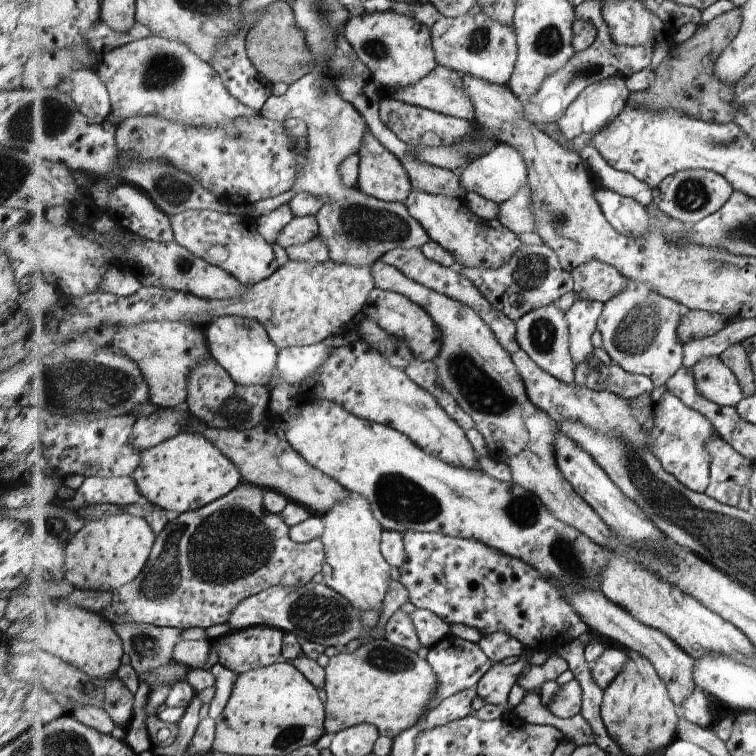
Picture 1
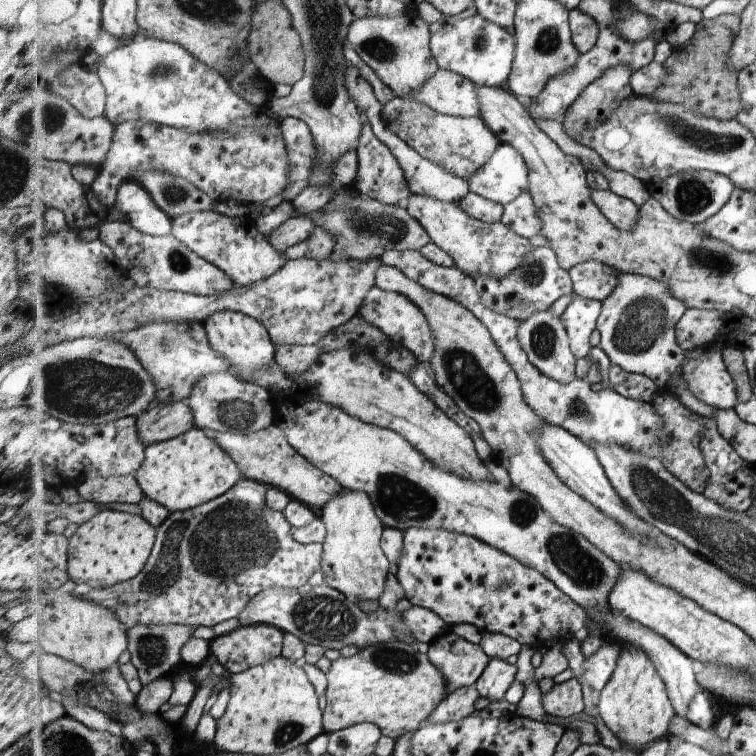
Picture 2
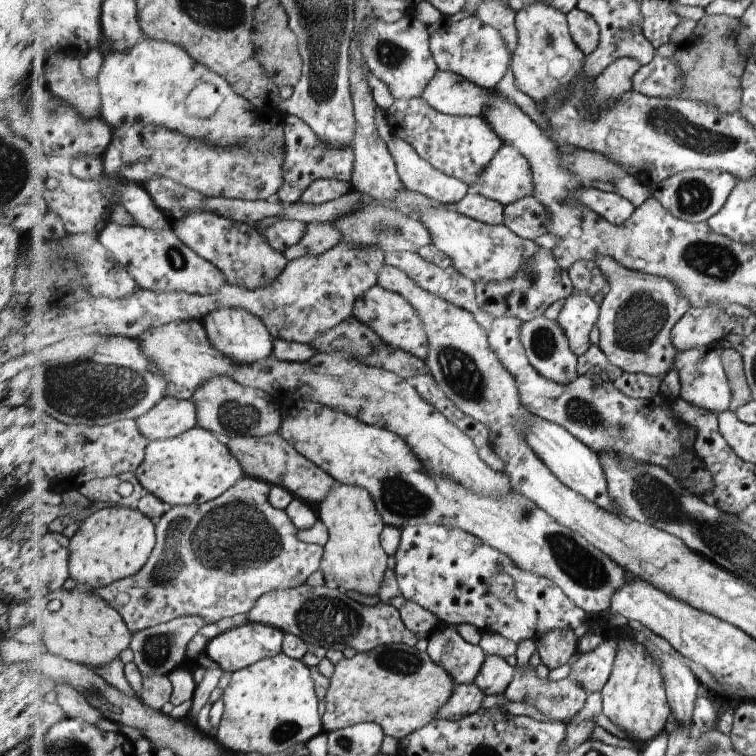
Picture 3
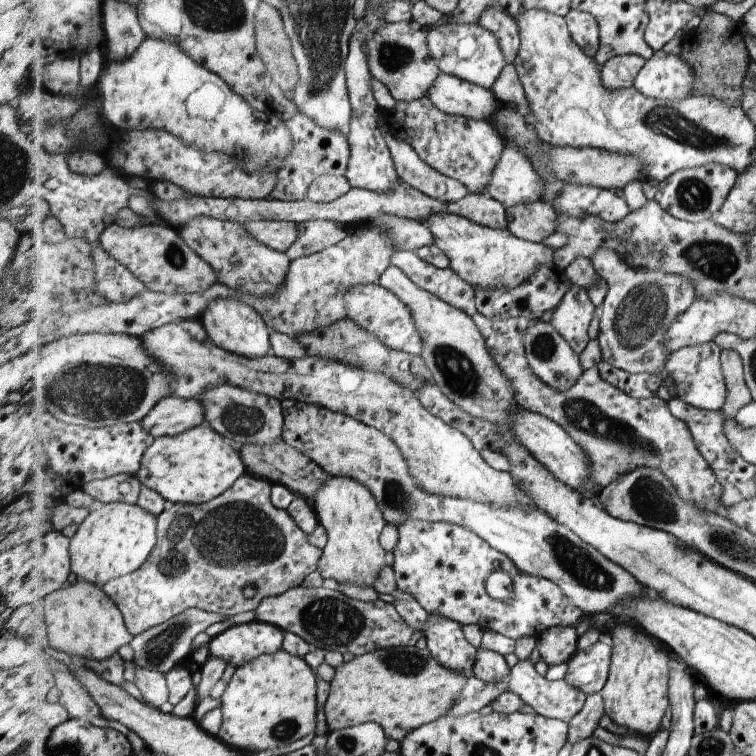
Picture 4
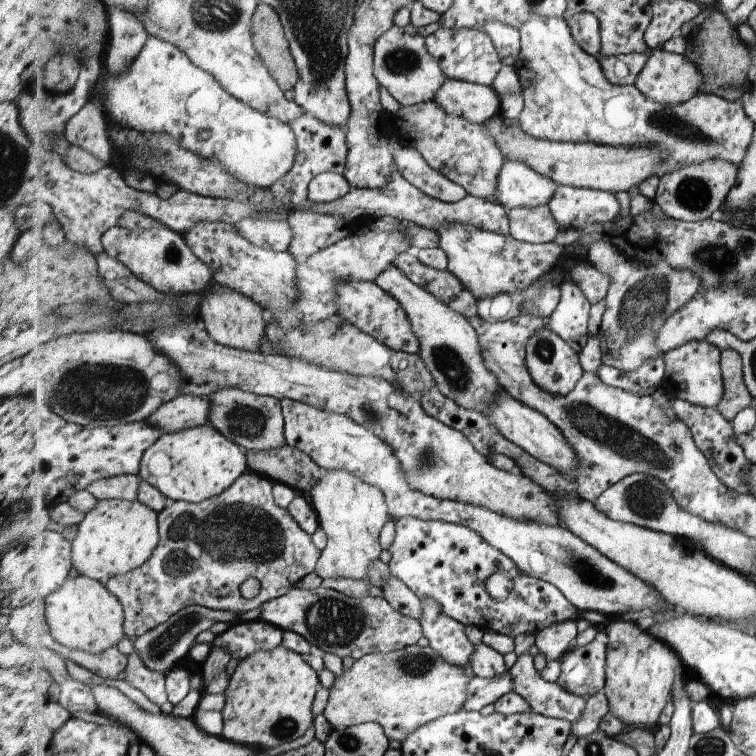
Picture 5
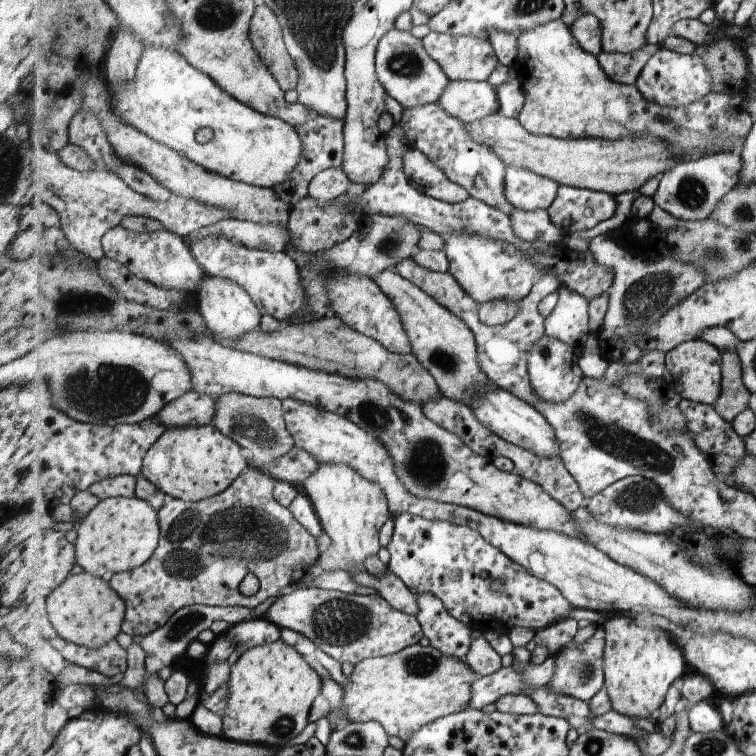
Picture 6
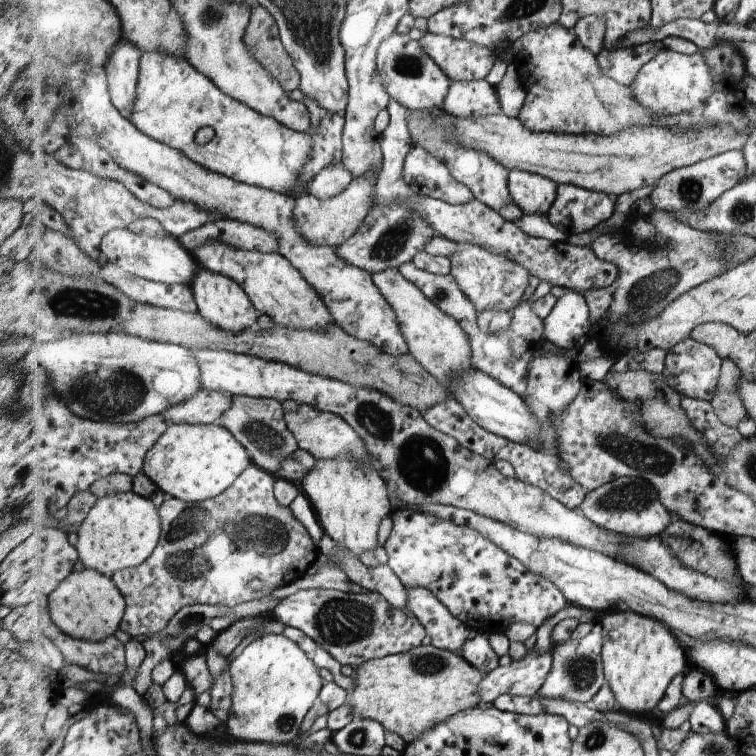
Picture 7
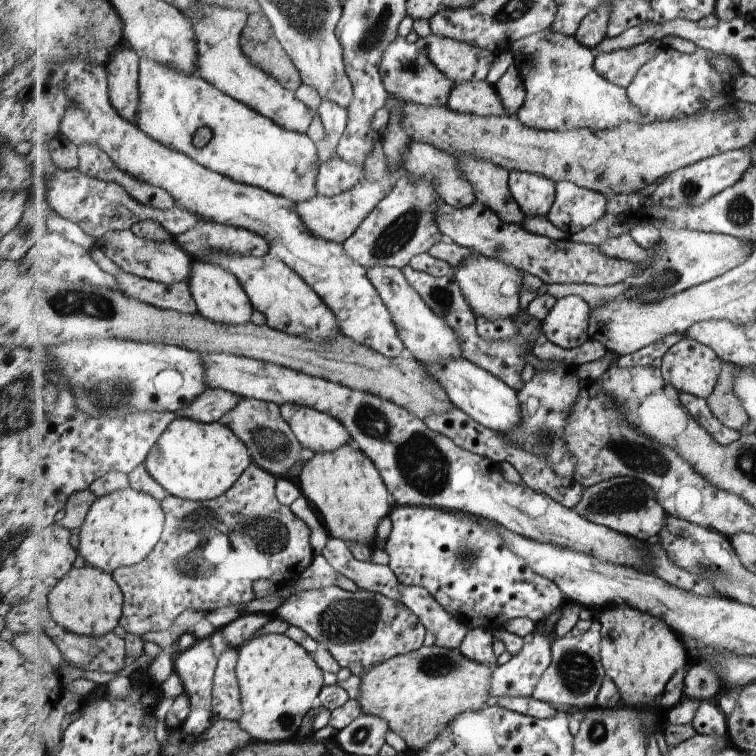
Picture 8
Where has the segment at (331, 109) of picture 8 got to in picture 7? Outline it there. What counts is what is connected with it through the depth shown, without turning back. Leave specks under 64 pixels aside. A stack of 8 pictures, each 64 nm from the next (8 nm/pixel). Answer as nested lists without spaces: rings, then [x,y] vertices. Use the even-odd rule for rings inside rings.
[[[323,110],[315,133],[311,133],[312,130],[307,132],[313,137],[315,154],[300,174],[302,187],[307,187],[307,184],[314,179],[314,175],[319,174],[324,168],[342,162],[345,127],[346,115]]]

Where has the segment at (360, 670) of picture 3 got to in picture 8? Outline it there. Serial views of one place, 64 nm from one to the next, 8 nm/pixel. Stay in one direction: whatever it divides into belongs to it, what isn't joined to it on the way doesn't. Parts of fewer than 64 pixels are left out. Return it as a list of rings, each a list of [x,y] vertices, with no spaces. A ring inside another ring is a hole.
[[[437,644],[431,647],[423,646],[412,653],[393,657],[391,660],[374,666],[361,677],[362,693],[357,702],[362,708],[362,714],[385,717],[391,731],[404,740],[408,750],[425,749],[457,716],[485,708],[492,690],[492,676],[497,667],[497,663],[483,664],[470,659],[459,648],[448,649]]]

